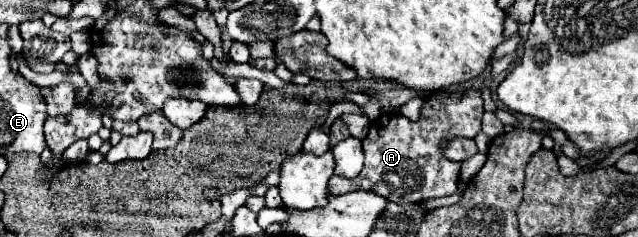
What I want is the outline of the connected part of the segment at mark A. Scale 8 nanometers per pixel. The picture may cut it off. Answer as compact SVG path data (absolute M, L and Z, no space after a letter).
M462 87L462 97L454 97L452 91L442 91L424 101L420 119L410 121L402 115L388 113L370 123L370 133L364 139L364 169L358 177L346 179L332 175L328 181L330 195L344 195L350 191L372 191L382 181L382 197L394 203L420 203L428 197L454 195L458 191L460 163L446 159L442 143L454 137L474 139L480 133L482 123L482 95L478 89Z

